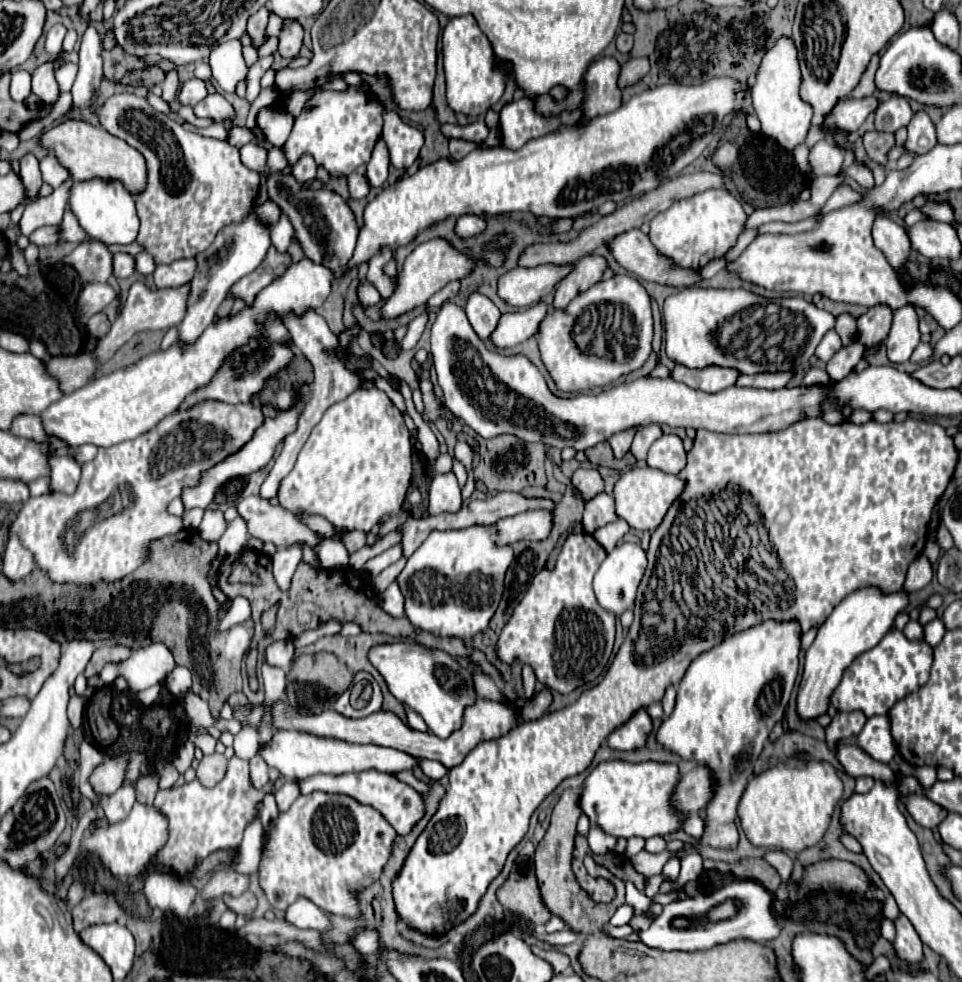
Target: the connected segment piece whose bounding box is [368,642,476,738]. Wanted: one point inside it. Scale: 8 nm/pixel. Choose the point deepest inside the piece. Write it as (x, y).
(431, 682)

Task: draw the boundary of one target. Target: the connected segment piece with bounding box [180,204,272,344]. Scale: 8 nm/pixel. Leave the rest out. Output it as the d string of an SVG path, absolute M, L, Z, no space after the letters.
M254 204L254 208L248 212L246 220L242 220L240 224L228 224L226 228L222 228L222 232L218 232L212 246L206 252L200 252L196 256L198 268L196 268L194 278L190 280L190 296L188 296L188 304L186 304L186 316L180 322L180 340L184 344L194 342L204 332L204 328L214 322L216 310L228 298L230 288L242 276L248 276L250 272L254 272L262 264L270 246L272 246L270 226L266 222L262 222L262 218L258 216L258 204Z

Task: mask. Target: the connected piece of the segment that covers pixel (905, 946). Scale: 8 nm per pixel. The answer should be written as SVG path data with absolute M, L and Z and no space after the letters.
M900 916L896 920L894 946L896 946L898 958L906 960L906 964L920 964L922 962L922 942L906 916Z

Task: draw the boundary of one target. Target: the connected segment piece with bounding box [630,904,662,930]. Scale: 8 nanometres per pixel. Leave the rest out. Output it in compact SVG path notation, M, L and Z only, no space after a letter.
M654 904L648 912L644 912L644 914L640 914L640 916L634 916L634 918L630 920L630 926L632 926L634 930L646 930L660 914L662 914L662 906L660 906L660 904Z

